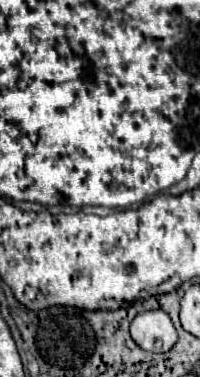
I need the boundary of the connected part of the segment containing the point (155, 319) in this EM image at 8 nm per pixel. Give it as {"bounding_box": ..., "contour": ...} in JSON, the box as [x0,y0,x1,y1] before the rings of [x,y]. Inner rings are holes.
{"bounding_box":[130,311,178,351],"contour":[[[142,311],[134,317],[130,325],[130,335],[146,351],[170,351],[178,335],[164,311]],[[154,339],[162,339],[162,347],[154,347]]]}

